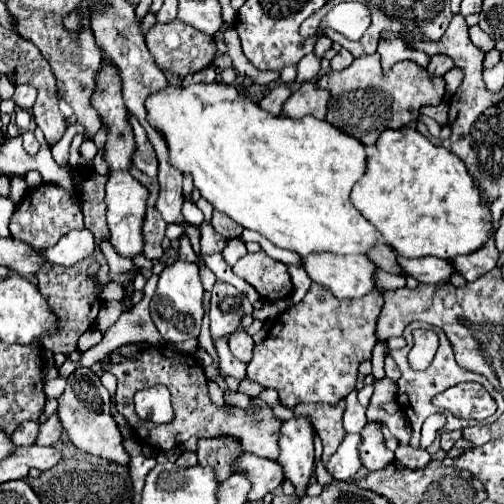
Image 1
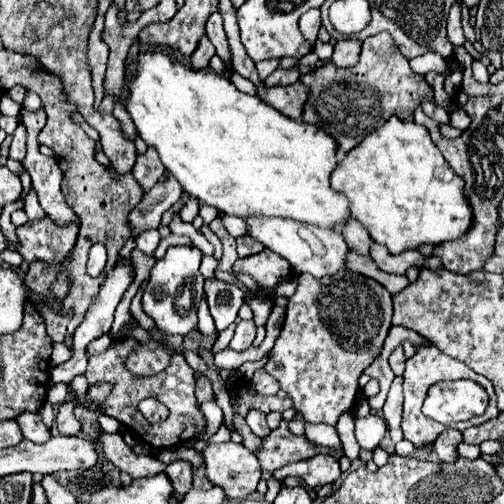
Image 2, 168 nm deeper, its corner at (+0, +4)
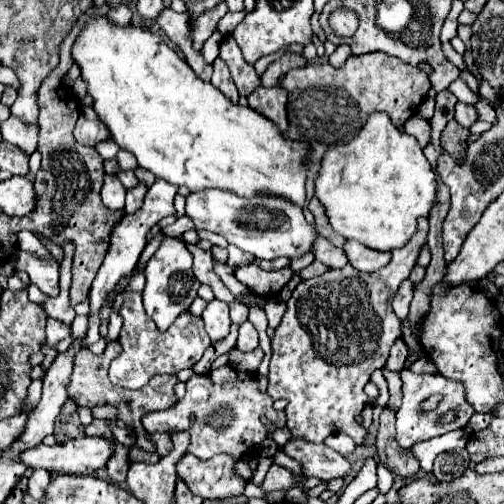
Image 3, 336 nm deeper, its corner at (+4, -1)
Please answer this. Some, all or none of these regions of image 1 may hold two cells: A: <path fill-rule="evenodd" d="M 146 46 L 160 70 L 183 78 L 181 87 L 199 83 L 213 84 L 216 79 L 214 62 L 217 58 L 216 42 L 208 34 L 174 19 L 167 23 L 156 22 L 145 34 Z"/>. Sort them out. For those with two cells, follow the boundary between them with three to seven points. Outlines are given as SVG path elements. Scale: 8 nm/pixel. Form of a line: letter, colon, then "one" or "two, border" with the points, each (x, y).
A: two, border (213, 65), (209, 64), (200, 71), (188, 73), (184, 78)

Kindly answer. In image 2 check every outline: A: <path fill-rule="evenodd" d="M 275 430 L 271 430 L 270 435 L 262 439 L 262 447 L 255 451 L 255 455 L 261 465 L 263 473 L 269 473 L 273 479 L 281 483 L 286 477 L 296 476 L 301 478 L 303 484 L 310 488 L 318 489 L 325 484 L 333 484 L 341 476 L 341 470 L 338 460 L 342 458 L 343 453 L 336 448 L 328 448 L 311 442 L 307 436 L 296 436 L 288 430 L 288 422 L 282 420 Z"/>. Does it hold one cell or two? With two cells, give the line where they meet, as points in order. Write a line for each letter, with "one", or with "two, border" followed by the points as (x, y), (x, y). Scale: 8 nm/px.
A: two, border (337, 460), (330, 454), (316, 454), (307, 459), (282, 465), (271, 474)

